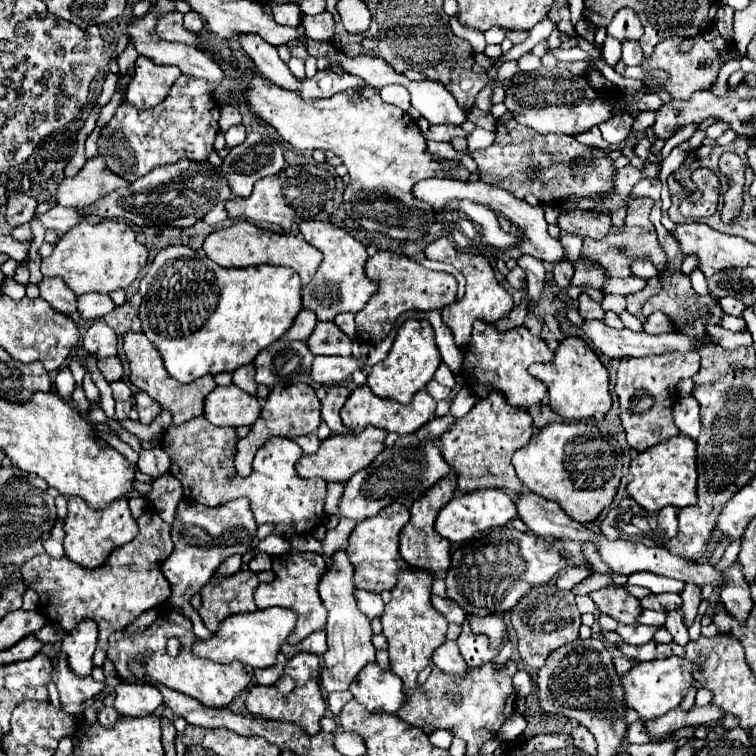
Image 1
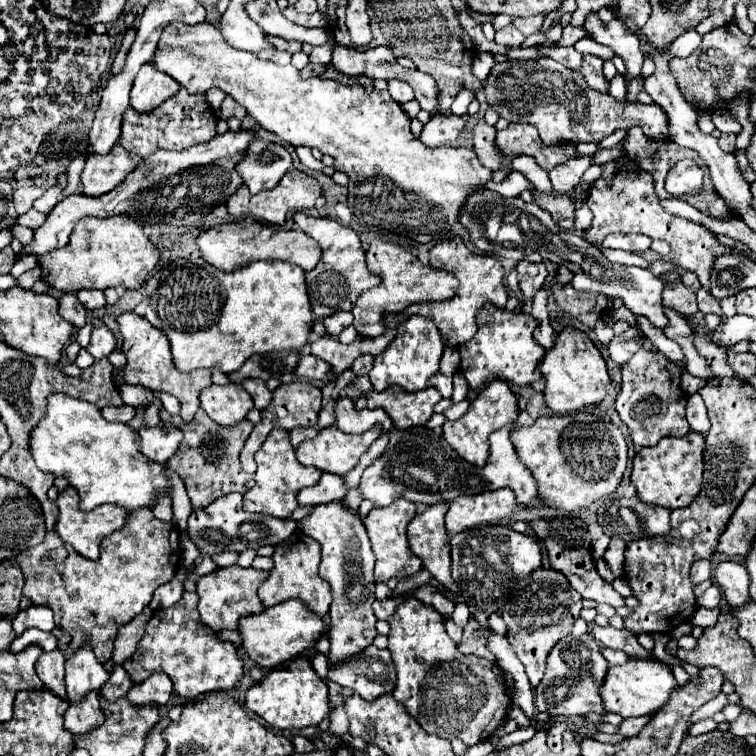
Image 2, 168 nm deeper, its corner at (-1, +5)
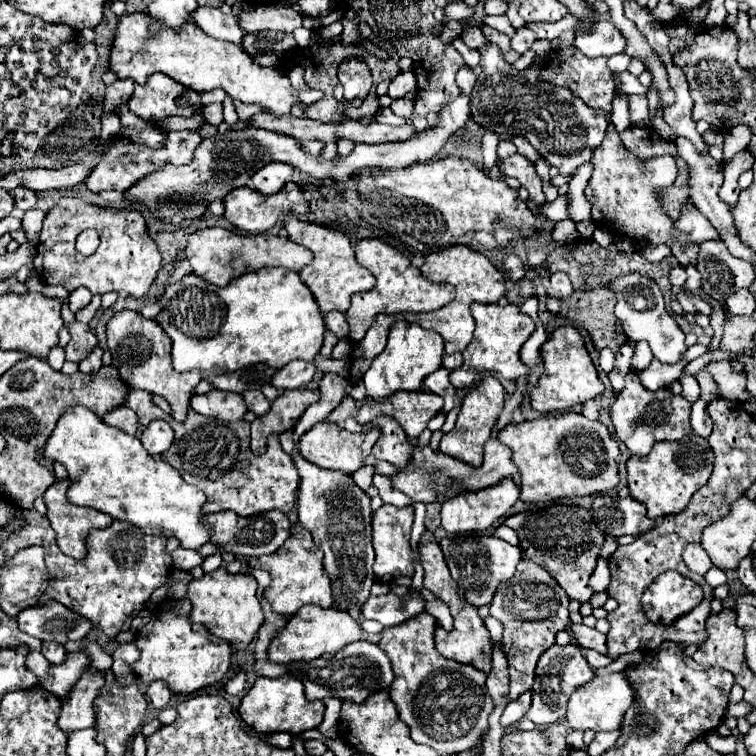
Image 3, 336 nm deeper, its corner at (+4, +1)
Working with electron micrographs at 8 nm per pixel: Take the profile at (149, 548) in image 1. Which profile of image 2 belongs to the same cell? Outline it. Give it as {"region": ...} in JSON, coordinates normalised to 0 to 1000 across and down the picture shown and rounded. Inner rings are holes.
{"region":[[[181,673],[181,676],[171,679],[163,700],[142,708],[134,716],[134,737],[128,742],[107,737],[99,726],[86,721],[73,702],[65,702],[54,721],[25,731],[22,742],[28,745],[28,753],[30,753],[30,761],[33,761],[30,787],[46,800],[60,800],[60,803],[70,806],[73,824],[75,824],[75,829],[81,829],[83,835],[89,835],[94,840],[94,853],[107,853],[107,851],[118,848],[126,869],[134,877],[139,877],[139,874],[147,872],[155,829],[171,824],[179,813],[184,813],[189,808],[189,803],[197,800],[202,782],[210,774],[229,766],[229,761],[234,755],[234,745],[237,745],[237,702],[234,702],[231,694],[205,687],[200,673]],[[81,721],[91,731],[89,739],[81,742],[81,745],[67,742],[65,729],[70,729]]]}

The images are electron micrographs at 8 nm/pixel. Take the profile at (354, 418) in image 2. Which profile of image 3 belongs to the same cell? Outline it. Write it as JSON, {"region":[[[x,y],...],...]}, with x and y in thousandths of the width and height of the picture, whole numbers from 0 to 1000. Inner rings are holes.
{"region":[[[497,552],[489,567],[495,565],[504,567],[504,577],[492,594],[497,607],[512,610],[522,618],[540,615],[540,604],[545,604],[545,586],[529,562],[519,552]]]}

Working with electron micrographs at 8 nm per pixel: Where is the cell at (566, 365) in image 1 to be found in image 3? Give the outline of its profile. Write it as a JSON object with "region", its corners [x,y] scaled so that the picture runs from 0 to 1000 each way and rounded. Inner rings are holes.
{"region":[[[738,433],[728,448],[714,459],[714,472],[720,478],[720,493],[712,507],[701,515],[701,536],[714,546],[749,544],[765,533],[775,533],[799,517],[799,509],[788,493],[788,485],[772,459],[772,446],[757,433]]]}

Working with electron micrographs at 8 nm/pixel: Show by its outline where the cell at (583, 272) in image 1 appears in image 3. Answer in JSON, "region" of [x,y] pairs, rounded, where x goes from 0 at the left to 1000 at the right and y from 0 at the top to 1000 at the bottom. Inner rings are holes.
{"region":[[[825,364],[820,366],[815,374],[810,374],[810,385],[817,390],[817,403],[815,403],[815,419],[820,422],[825,440],[836,448],[836,451],[854,451],[865,467],[865,472],[873,480],[897,480],[905,470],[905,464],[910,462],[905,454],[905,440],[902,435],[894,430],[894,425],[889,422],[886,411],[881,409],[878,401],[878,390],[873,385],[873,380],[857,369],[857,366],[847,366],[847,364]],[[844,388],[844,396],[828,396],[828,393],[839,393]]]}

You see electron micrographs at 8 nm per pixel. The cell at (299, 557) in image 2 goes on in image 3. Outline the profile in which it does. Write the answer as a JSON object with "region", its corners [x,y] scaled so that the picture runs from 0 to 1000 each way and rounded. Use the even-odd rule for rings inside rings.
{"region":[[[397,692],[386,694],[386,710],[362,734],[336,737],[328,742],[328,747],[333,753],[349,753],[357,758],[360,771],[349,782],[349,790],[360,798],[360,806],[365,811],[386,813],[405,798],[423,800],[423,803],[437,803],[442,798],[434,758],[429,758],[429,750],[426,750],[423,724],[413,716],[413,708]]]}

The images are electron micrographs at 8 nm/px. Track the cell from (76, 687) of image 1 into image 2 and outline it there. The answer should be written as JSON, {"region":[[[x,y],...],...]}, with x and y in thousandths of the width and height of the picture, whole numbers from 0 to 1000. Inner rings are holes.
{"region":[[[131,914],[115,917],[112,927],[99,927],[86,940],[86,964],[97,972],[115,970],[118,964],[134,959],[134,954],[139,954],[139,948],[131,935]]]}

